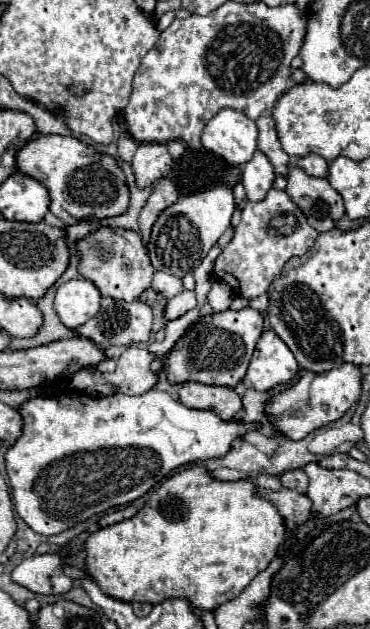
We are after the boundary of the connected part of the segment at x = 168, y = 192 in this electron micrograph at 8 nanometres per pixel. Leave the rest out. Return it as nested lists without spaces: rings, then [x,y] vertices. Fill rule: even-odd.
[[[161,178],[155,186],[153,186],[153,192],[147,200],[147,204],[143,206],[141,214],[139,214],[139,232],[143,236],[143,242],[147,244],[149,242],[149,234],[151,234],[151,228],[157,220],[157,216],[167,208],[171,206],[173,202],[177,202],[177,190],[173,186],[173,182],[169,178]]]

